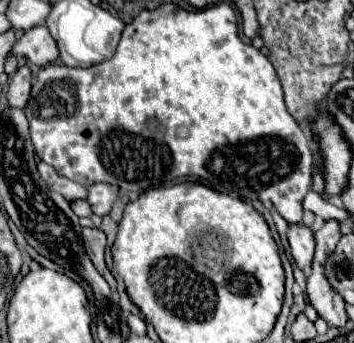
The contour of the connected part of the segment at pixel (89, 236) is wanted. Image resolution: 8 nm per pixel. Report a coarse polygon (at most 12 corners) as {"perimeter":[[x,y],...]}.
{"perimeter":[[84,229],[82,241],[98,273],[116,291],[116,281],[104,263],[106,235]]}

